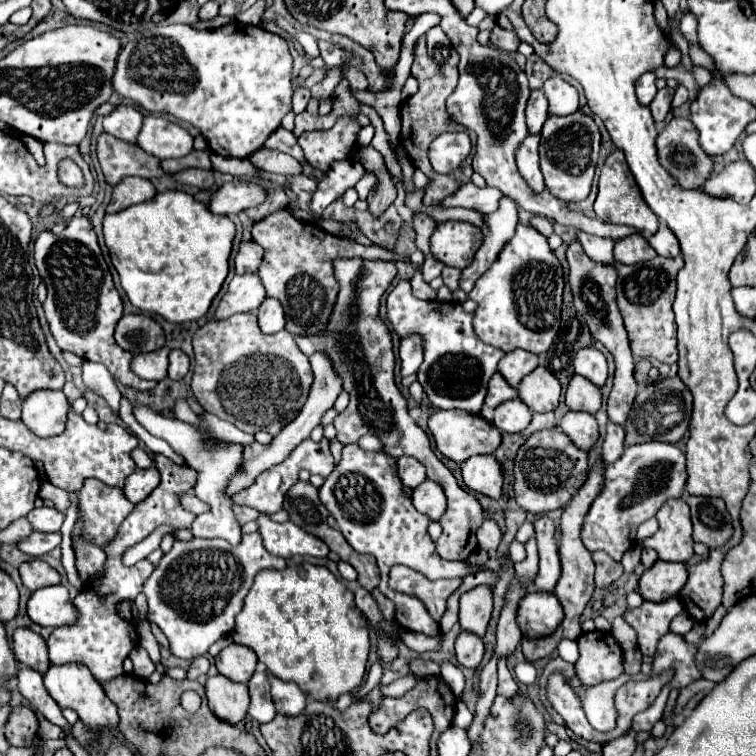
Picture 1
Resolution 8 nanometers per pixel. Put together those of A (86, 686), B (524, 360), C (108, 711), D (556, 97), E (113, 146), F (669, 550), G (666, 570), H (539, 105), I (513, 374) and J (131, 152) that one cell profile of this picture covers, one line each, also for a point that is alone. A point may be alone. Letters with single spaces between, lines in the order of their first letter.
A C
B I
D
E J
F
G
H

